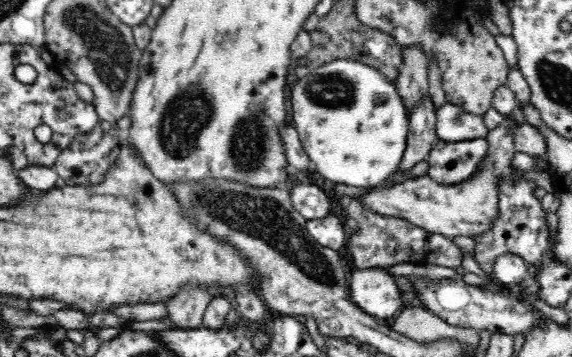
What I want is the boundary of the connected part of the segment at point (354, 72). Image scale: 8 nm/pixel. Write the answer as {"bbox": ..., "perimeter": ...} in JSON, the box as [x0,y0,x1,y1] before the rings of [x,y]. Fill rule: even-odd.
{"bbox":[291,58,410,188],"perimeter":[[[337,58],[333,61],[323,64],[321,67],[312,68],[306,76],[299,77],[296,85],[291,89],[291,105],[292,105],[292,119],[295,129],[299,131],[299,137],[303,142],[303,149],[307,151],[309,159],[315,163],[313,167],[326,179],[327,185],[332,183],[343,183],[343,185],[351,185],[351,187],[375,188],[385,179],[392,177],[401,167],[403,163],[403,155],[407,151],[407,135],[409,135],[409,117],[410,113],[405,106],[403,96],[399,94],[395,81],[387,78],[385,72],[379,68],[369,66],[369,64],[361,63],[357,60],[350,60],[349,58]]]}

